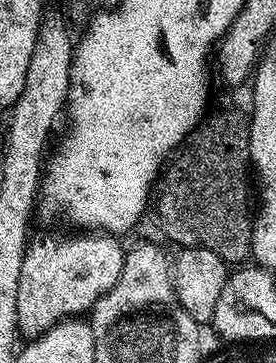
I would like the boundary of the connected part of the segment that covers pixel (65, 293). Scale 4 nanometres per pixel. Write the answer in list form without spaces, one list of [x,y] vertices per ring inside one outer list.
[[[93,230],[76,234],[78,236],[34,235],[28,241],[17,287],[17,331],[22,337],[40,336],[60,320],[88,313],[99,297],[119,282],[126,253],[117,241],[120,239]]]

